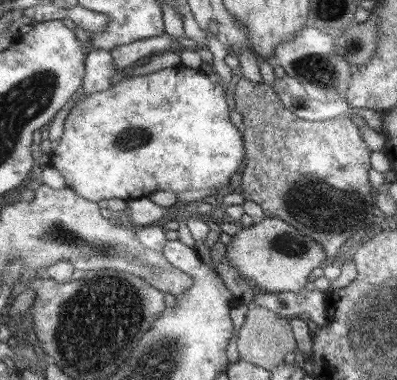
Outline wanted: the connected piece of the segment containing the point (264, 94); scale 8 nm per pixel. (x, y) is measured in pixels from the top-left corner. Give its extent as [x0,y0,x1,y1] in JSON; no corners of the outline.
[233,75,375,262]

